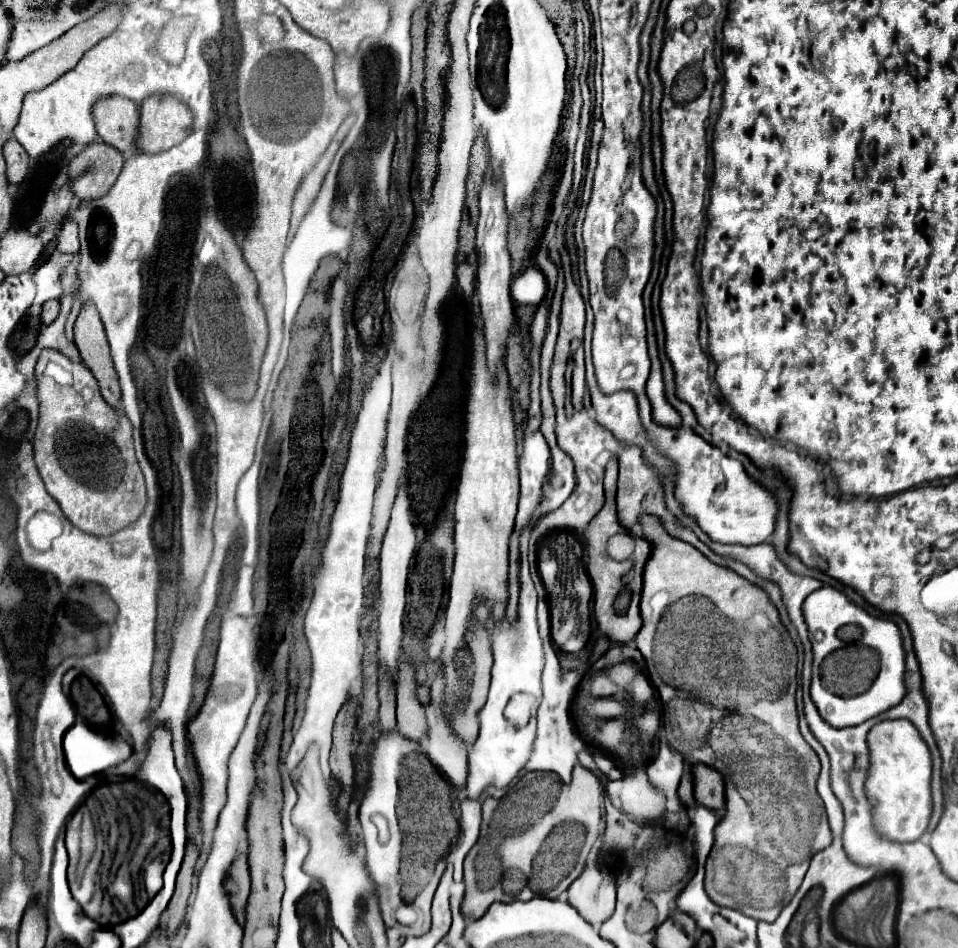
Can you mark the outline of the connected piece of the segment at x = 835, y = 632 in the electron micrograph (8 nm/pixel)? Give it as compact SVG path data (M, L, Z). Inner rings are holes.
M822 586L804 600L804 620L808 622L814 654L810 696L830 726L858 726L904 698L904 648L892 620L872 618L830 586ZM844 626L858 626L860 634L848 636Z

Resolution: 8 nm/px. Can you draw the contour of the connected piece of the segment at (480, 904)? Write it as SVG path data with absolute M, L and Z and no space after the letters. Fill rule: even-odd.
M466 880L466 894L462 902L462 914L468 920L480 918L492 902L512 902L514 898L508 898L504 890L500 890L500 884L496 884L496 890L480 890L478 880Z

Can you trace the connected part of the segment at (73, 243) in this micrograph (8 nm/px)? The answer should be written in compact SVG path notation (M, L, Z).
M64 220L62 226L60 226L60 232L58 232L56 240L58 240L56 248L60 252L64 252L64 254L78 254L80 244L78 244L78 226L76 226L76 222Z

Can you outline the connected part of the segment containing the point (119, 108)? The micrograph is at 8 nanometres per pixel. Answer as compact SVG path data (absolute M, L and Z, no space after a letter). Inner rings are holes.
M122 96L100 98L100 102L92 108L94 126L102 142L126 156L136 154L134 140L138 132L138 114L138 104Z

